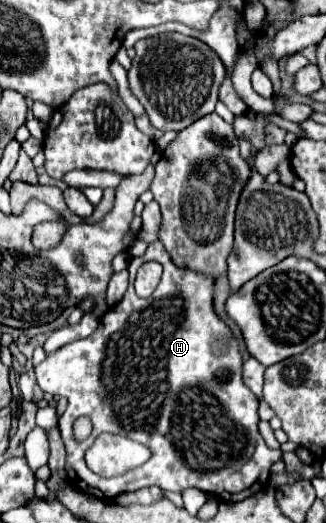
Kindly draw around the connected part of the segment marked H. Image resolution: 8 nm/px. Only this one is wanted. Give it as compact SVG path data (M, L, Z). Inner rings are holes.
M159 240L151 242L143 256L131 258L129 288L123 296L123 302L115 304L99 320L99 328L89 338L75 340L59 348L57 352L49 354L39 366L35 366L39 388L67 398L67 408L59 418L59 430L67 450L67 468L71 482L75 482L75 486L79 486L79 482L89 486L91 490L85 490L85 494L99 500L109 500L123 492L133 492L145 486L159 486L173 492L199 488L221 500L233 502L239 500L245 490L249 490L261 478L261 474L265 474L267 482L271 466L281 458L281 450L271 450L259 434L259 398L255 398L255 394L251 394L251 390L247 390L247 386L243 384L243 358L239 352L239 344L231 328L217 316L213 308L213 290L215 280L211 276L175 266L165 246ZM147 260L157 260L163 264L163 278L155 290L155 296L139 298L133 292L133 278L137 268ZM81 416L91 420L93 432L85 440L75 440L73 422ZM103 432L115 432L141 442L149 446L153 456L147 460L147 464L137 466L131 474L127 472L119 478L109 480L101 478L87 468L85 450Z

